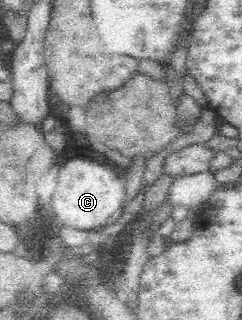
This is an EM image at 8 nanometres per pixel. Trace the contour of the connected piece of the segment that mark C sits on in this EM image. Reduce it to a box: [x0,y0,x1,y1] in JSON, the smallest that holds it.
[50,158,127,230]

